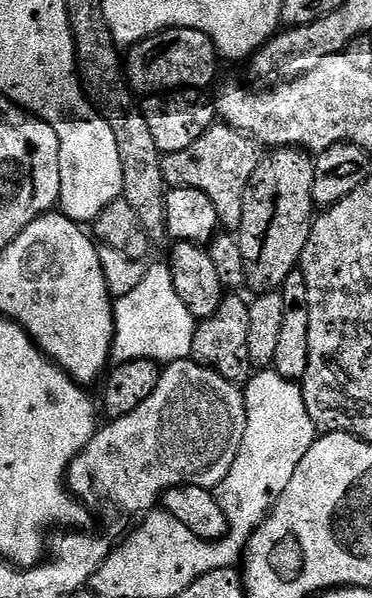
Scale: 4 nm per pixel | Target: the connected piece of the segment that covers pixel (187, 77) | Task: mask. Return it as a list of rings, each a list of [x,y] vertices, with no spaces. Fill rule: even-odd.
[[[168,28],[165,32],[157,32],[127,52],[130,53],[125,53],[124,71],[131,89],[138,94],[174,94],[179,90],[206,88],[213,82],[220,65],[214,43],[200,30],[191,28]]]

